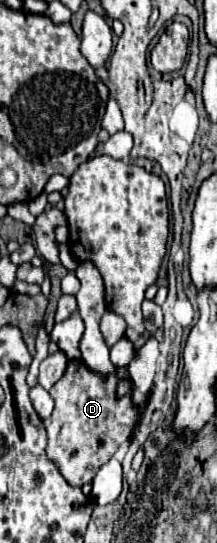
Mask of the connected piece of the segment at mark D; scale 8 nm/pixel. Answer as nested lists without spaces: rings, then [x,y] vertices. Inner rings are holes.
[[[80,359],[68,361],[68,367],[62,379],[50,389],[50,395],[56,403],[52,415],[44,419],[44,427],[48,431],[46,455],[56,463],[62,477],[74,485],[82,487],[90,483],[96,471],[112,459],[118,447],[134,435],[134,427],[140,421],[142,407],[132,403],[134,383],[130,391],[122,397],[116,395],[116,387],[120,379],[128,379],[128,365],[118,367],[116,373],[96,373],[84,365]]]

